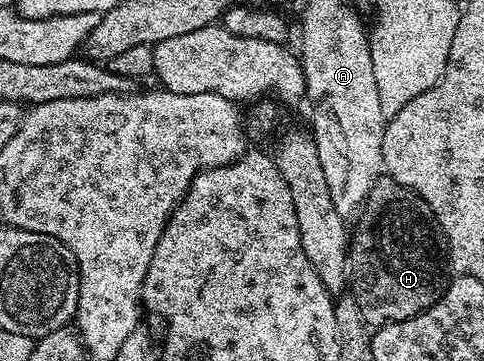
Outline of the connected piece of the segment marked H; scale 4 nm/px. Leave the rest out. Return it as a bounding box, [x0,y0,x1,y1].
[349,176,448,328]

